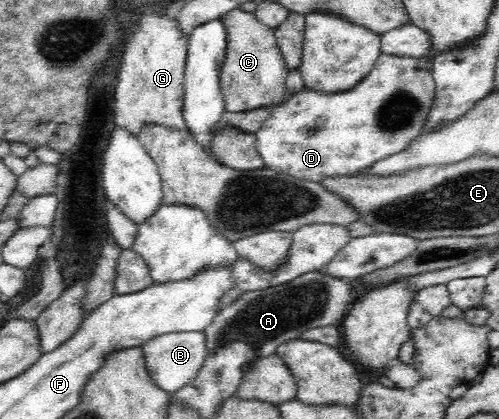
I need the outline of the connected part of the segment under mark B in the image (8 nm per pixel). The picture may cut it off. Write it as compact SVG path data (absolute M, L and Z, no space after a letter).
M204 331L161 334L147 340L141 347L144 353L146 370L152 380L156 383L156 386L171 394L196 378L208 356Z

